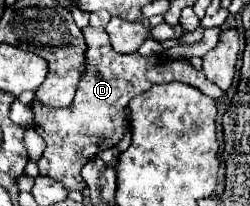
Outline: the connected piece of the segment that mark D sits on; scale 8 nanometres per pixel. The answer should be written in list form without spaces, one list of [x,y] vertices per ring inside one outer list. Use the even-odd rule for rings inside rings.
[[[83,28],[83,36],[87,42],[87,70],[77,86],[77,94],[71,108],[45,108],[39,102],[33,102],[33,126],[47,142],[47,148],[41,156],[39,172],[53,180],[59,180],[67,190],[83,190],[87,184],[81,178],[81,168],[99,152],[113,148],[123,134],[127,132],[127,114],[125,108],[131,98],[147,92],[153,84],[165,82],[185,82],[199,88],[209,98],[219,98],[223,92],[211,84],[205,74],[191,66],[189,60],[173,60],[169,56],[159,54],[143,58],[135,54],[117,54],[109,44],[109,36],[103,28]],[[159,66],[159,78],[157,78]]]

